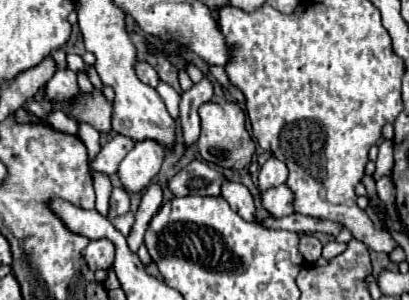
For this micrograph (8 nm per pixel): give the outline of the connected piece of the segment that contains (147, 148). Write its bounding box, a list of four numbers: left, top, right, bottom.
[119,140,165,194]

